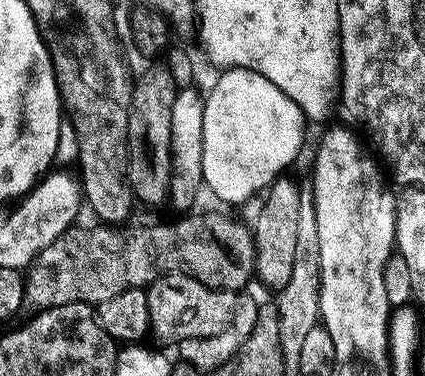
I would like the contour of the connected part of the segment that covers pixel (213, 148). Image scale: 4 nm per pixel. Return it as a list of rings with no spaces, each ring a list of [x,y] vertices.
[[[227,69],[205,97],[203,111],[203,175],[204,188],[210,189],[221,201],[241,205],[257,192],[268,190],[269,186],[286,170],[284,169],[301,149],[305,137],[307,117],[302,106],[288,97],[271,79],[250,69]]]

